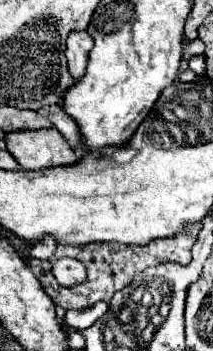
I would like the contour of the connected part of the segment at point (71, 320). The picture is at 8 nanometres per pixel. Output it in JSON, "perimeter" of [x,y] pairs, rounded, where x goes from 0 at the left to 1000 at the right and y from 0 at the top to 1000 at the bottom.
{"perimeter":[[[451,860],[441,872],[385,877],[385,883],[310,883],[310,923],[347,940],[394,940],[423,934],[479,895],[498,895],[507,866],[498,860]]]}

